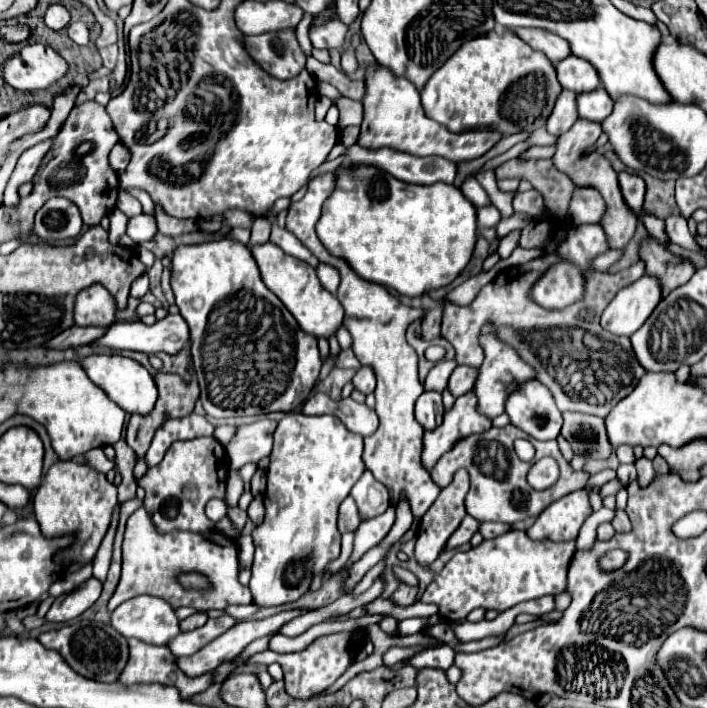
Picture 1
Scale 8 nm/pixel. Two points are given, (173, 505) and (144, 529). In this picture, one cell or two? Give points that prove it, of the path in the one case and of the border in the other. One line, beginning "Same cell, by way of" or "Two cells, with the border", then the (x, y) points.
Two cells, with the border (143, 507), (150, 515), (156, 530), (162, 534), (167, 534), (174, 530), (204, 533), (215, 529)

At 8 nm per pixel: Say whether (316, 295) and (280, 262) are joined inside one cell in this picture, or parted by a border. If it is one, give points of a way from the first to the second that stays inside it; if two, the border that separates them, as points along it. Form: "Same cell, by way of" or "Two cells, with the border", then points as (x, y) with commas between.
Same cell, by way of (300, 301)

